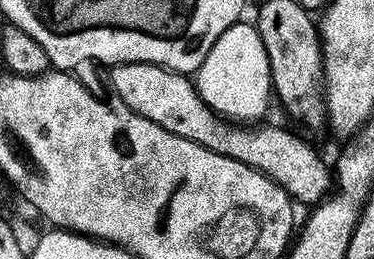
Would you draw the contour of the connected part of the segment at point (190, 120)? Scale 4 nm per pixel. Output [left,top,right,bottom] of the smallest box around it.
[109,62,334,206]

